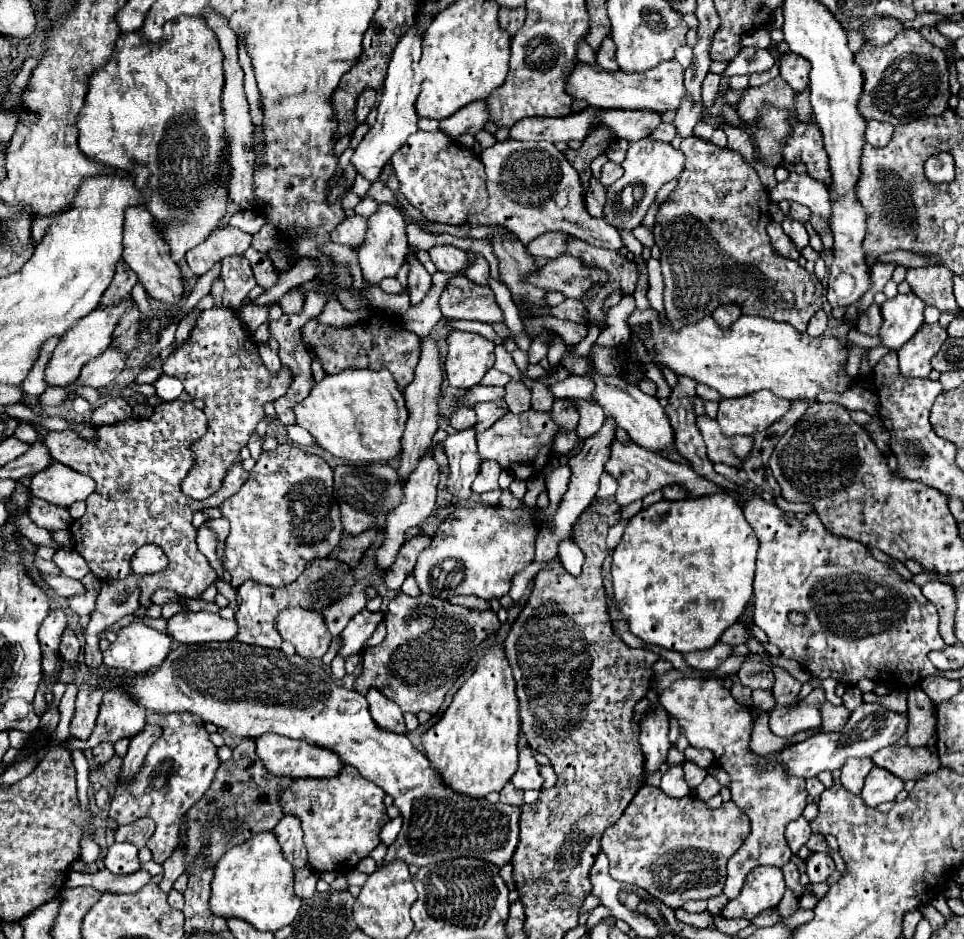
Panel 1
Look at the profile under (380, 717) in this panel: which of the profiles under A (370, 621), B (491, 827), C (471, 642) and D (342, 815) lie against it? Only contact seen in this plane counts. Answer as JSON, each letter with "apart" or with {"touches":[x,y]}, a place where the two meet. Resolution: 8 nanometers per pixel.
{"A":"apart","B":{"touches":[376,722]},"C":{"touches":[386,697]},"D":"apart"}

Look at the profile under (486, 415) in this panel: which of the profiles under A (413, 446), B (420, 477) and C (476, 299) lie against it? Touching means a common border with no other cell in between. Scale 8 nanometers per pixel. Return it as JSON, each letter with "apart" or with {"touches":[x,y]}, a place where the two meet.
{"A":"apart","B":"apart","C":"apart"}

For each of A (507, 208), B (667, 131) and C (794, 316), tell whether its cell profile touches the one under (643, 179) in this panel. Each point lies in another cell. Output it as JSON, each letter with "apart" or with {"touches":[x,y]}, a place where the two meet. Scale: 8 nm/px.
{"A":{"touches":[609,223]},"B":{"touches":[659,140]},"C":{"touches":[684,161]}}

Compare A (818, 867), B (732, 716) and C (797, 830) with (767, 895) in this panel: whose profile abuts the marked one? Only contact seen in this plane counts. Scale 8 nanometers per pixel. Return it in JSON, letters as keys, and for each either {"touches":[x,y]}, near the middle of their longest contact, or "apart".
{"A":"apart","B":{"touches":[751,871]},"C":"apart"}

